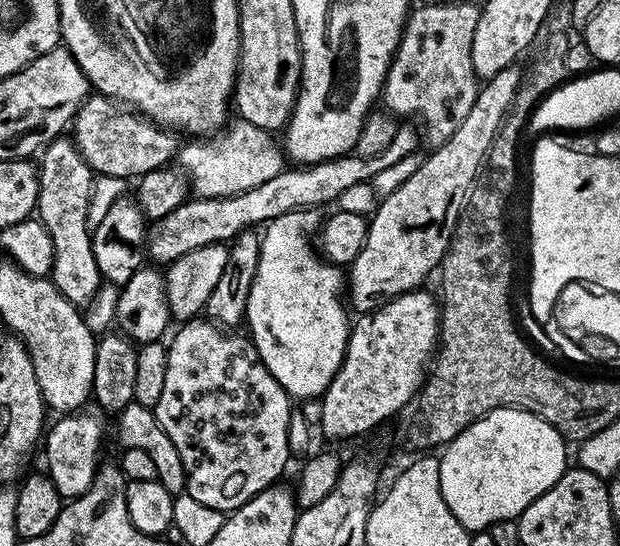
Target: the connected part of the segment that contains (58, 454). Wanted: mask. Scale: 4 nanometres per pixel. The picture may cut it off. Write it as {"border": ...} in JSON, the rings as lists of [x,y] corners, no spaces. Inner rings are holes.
{"border":[[[81,410],[59,417],[56,425],[47,429],[42,440],[42,452],[44,448],[44,460],[49,478],[58,486],[58,494],[68,502],[76,500],[90,486],[96,477],[96,469],[102,463],[100,447],[104,444],[104,424],[95,416],[95,411]]]}

